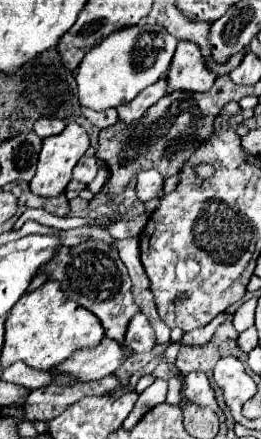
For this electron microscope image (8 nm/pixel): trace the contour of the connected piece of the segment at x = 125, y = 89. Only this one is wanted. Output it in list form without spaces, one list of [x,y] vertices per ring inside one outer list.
[[[142,22],[134,28],[126,28],[126,32],[114,32],[114,36],[108,36],[84,56],[76,72],[80,106],[108,110],[128,104],[144,88],[164,76],[166,68],[170,66],[170,56],[174,56],[176,44],[178,40],[174,40],[174,36],[168,32],[162,32],[162,26],[158,24]]]

